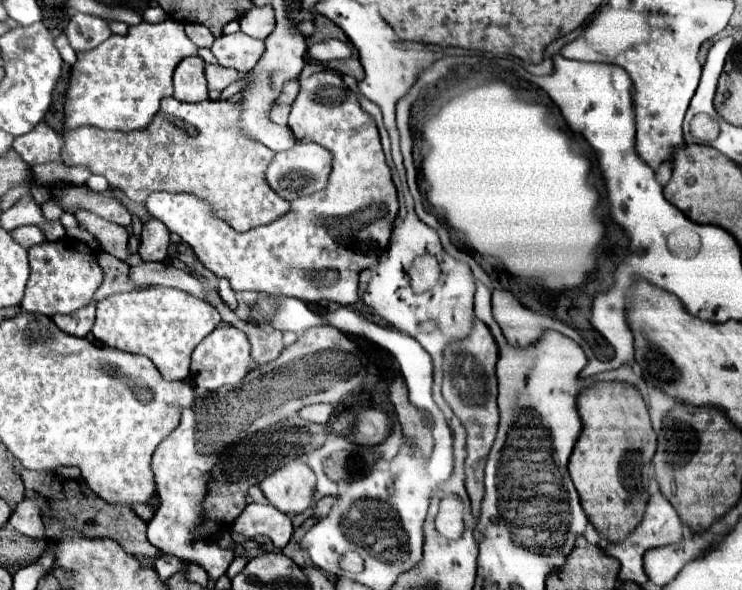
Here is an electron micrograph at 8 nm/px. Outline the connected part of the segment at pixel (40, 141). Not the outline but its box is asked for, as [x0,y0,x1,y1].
[13,121,63,165]

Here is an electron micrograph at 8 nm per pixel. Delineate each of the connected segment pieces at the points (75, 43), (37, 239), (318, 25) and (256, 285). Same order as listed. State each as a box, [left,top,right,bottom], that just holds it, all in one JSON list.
[[65,13,111,53],[11,225,45,249],[313,13,347,43],[145,71,399,305]]

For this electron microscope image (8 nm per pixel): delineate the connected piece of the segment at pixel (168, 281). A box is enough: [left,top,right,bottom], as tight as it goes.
[129,263,207,301]

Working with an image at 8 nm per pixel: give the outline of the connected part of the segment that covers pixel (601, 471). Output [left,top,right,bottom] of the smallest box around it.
[569,383,657,541]

